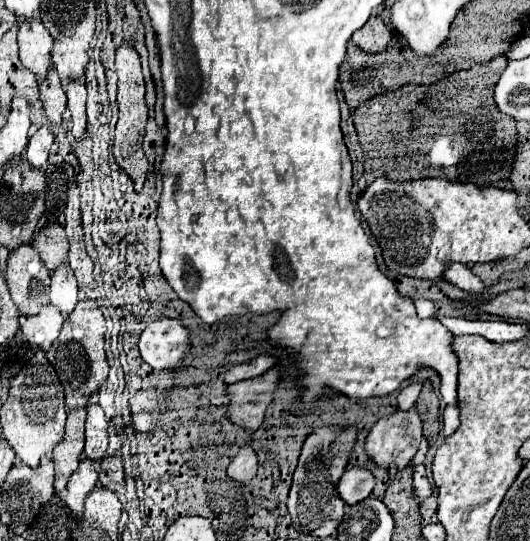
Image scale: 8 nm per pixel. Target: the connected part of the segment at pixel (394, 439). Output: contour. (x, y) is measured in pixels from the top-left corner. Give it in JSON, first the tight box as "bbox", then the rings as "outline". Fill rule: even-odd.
{"bbox":[365,410,421,470],"outline":[[[397,410],[371,428],[365,440],[365,452],[381,470],[389,470],[391,464],[395,470],[403,470],[419,450],[421,438],[417,410]]]}

